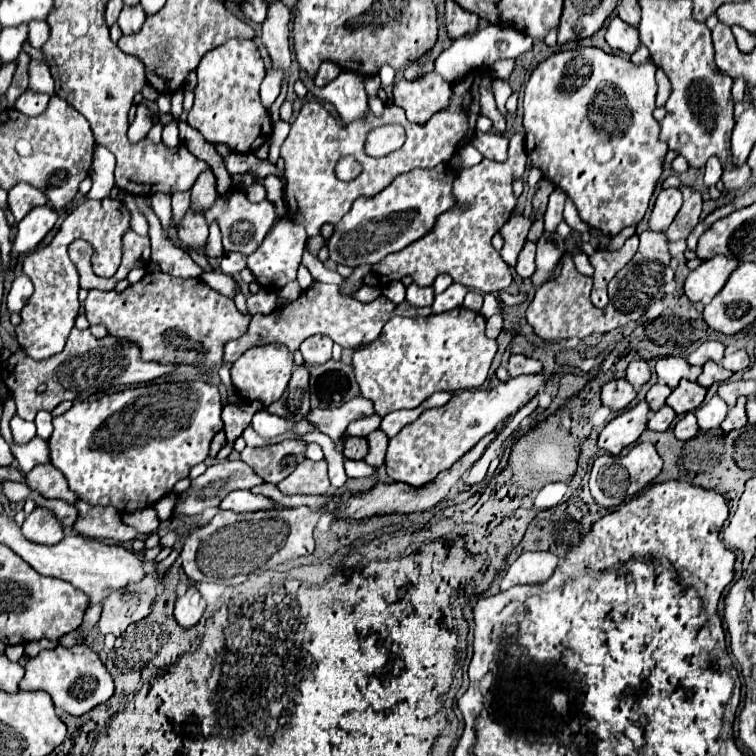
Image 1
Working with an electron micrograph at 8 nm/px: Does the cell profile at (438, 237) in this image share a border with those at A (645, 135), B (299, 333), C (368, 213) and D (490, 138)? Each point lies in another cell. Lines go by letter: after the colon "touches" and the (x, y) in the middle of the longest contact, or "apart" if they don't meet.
A: touches (525, 147)
B: touches (343, 295)
C: touches (428, 232)
D: touches (507, 154)

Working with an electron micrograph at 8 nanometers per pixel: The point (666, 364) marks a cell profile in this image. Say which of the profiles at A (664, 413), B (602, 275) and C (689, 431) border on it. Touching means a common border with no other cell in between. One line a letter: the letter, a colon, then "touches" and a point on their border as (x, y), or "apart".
A: apart
B: apart
C: apart

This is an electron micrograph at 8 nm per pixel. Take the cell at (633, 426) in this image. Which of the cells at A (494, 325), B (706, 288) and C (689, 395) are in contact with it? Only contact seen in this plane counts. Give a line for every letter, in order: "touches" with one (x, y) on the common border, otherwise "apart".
A: apart
B: apart
C: apart

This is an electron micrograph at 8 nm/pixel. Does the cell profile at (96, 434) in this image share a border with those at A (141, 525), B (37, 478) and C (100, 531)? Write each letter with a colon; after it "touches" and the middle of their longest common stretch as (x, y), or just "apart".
A: touches (137, 509)
B: touches (64, 479)
C: touches (101, 505)

